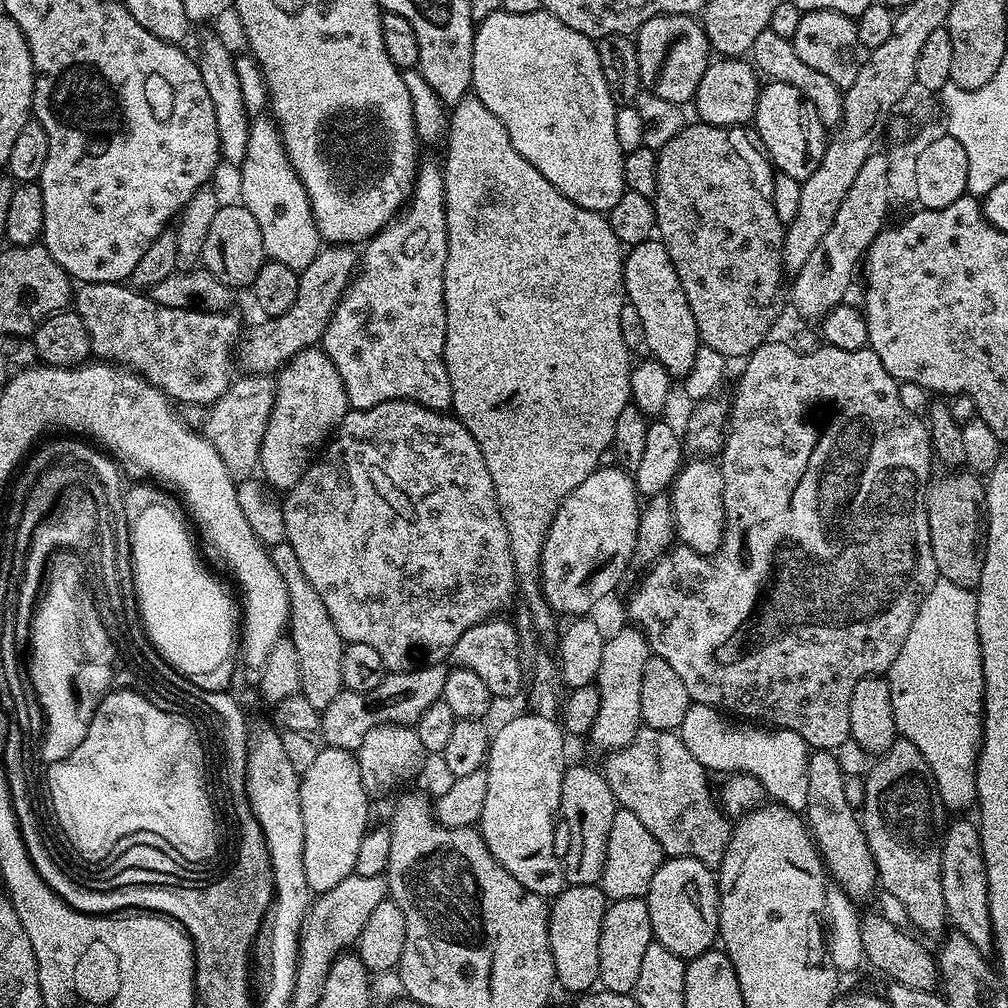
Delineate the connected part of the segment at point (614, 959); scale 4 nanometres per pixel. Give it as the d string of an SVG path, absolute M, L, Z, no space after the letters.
M622 898L609 903L602 918L602 938L598 938L599 987L606 992L629 994L638 982L646 946L654 943L648 901L644 898Z

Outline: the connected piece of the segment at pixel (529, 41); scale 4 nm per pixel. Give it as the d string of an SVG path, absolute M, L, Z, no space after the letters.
M506 11L495 12L490 14L490 18L479 21L475 25L476 37L474 38L474 54L472 55L472 87L471 91L506 126L506 134L510 134L510 142L514 142L514 150L546 178L546 182L553 184L561 194L570 198L578 206L586 210L594 210L601 214L611 212L614 206L618 206L618 198L622 198L624 193L624 151L618 146L618 134L614 134L614 118L616 117L617 101L613 100L610 90L606 86L606 78L602 78L602 66L598 62L598 50L596 41L590 36L578 34L566 22L562 22L558 17L551 16L546 11L538 11L534 14L510 14Z

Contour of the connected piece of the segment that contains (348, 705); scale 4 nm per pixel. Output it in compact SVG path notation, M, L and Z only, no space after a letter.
M429 662L410 672L388 672L378 686L369 692L341 690L338 698L320 712L320 735L329 748L356 750L376 724L415 725L422 713L441 699L449 669L440 662Z

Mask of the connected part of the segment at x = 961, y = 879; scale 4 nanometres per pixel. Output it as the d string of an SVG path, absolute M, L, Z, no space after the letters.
M956 820L944 829L942 846L942 898L946 898L946 910L951 927L960 932L978 951L991 953L994 948L990 906L988 905L988 879L986 858L980 845L980 830L968 820Z

